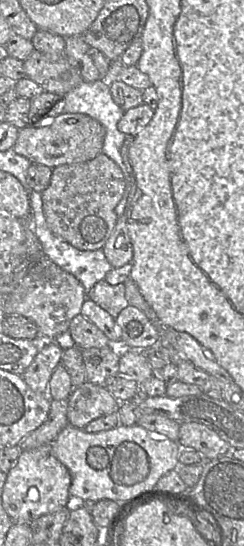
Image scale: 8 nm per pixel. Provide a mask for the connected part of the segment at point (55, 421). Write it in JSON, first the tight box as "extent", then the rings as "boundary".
{"extent":[16,399,69,450],"boundary":[[[67,399],[51,400],[46,420],[35,430],[27,434],[16,446],[30,450],[51,444],[56,436],[69,424],[67,419]]]}

